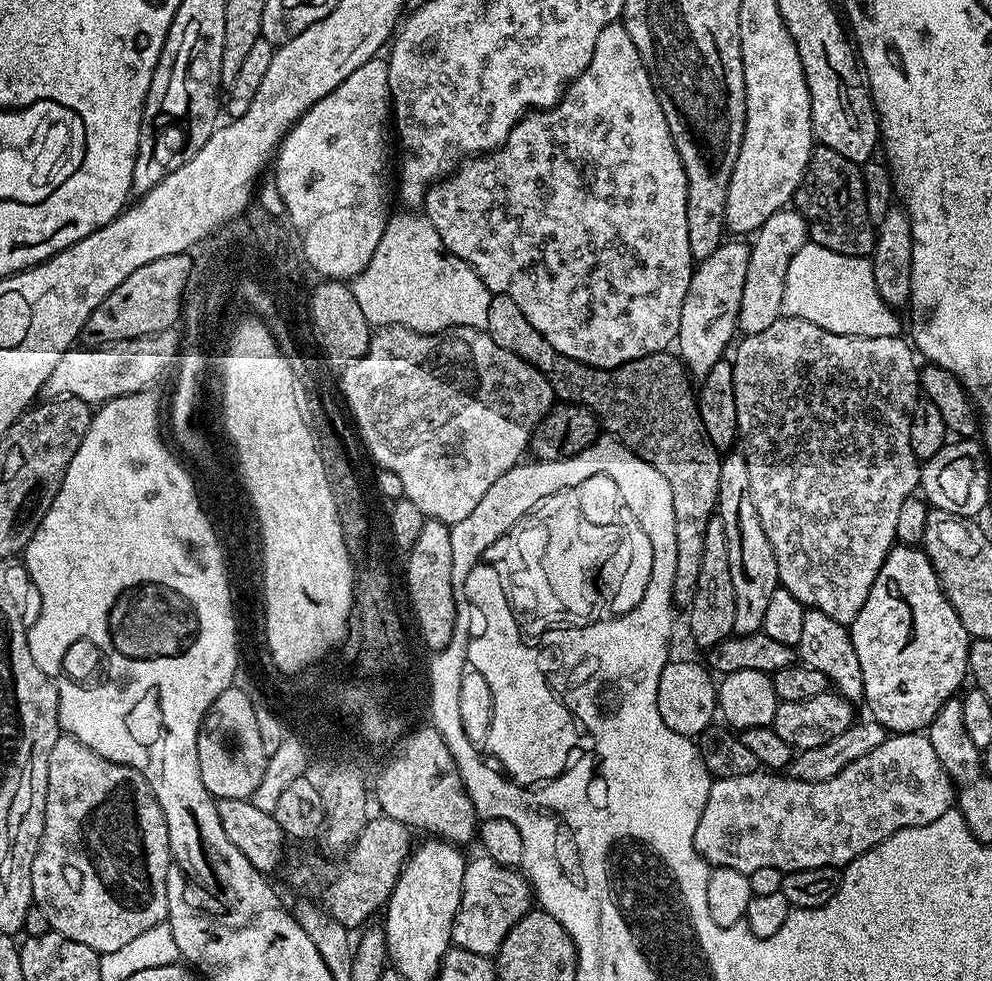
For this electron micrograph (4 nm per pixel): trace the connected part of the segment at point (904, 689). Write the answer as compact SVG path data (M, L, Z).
M897 543L888 551L887 558L882 562L882 570L878 570L878 578L874 578L874 586L870 586L870 594L862 610L858 610L852 619L850 631L854 650L858 650L858 662L862 666L863 703L868 704L872 711L869 712L871 719L878 721L889 733L927 729L934 714L938 714L944 703L965 687L970 637L958 614L954 614L954 606L950 606L944 591L940 589L936 572L923 547Z

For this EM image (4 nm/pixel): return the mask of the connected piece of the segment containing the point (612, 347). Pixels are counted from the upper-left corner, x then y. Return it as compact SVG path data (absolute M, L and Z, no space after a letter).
M623 23L606 26L606 30L598 34L590 66L586 66L580 77L568 85L554 107L529 111L510 130L504 144L492 152L473 155L463 163L429 188L424 195L423 215L432 223L432 228L438 230L438 238L442 238L445 250L469 264L478 278L482 278L489 292L511 298L518 310L526 314L526 322L530 322L530 326L534 326L534 330L538 330L538 334L542 334L554 350L566 354L566 358L574 358L595 368L617 368L631 360L671 349L677 343L678 322L682 322L682 302L686 302L686 290L690 290L694 267L686 235L686 170L674 146L670 126L666 126L666 114L662 114L656 85L648 76L646 66Z

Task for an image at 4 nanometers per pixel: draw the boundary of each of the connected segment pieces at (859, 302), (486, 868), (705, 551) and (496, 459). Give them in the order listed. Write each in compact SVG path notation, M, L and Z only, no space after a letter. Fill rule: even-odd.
M807 243L790 258L790 266L786 270L786 290L782 294L782 312L784 316L797 316L806 322L814 322L814 326L822 326L822 330L830 330L830 334L850 334L862 338L890 338L901 335L900 320L895 311L889 308L878 294L878 286L874 286L874 270L871 259L863 256L847 256L834 254L834 250L826 250L814 243Z
M479 854L464 865L462 902L452 926L452 944L474 954L495 957L506 934L533 907L534 893L523 871L500 865L485 854Z
M719 514L706 522L706 534L702 538L702 567L698 573L698 590L694 590L694 602L687 609L688 632L701 650L712 648L734 633L734 581L730 579L730 550L726 547L726 526L722 526Z
M400 324L377 327L373 331L372 340L366 352L356 361L343 365L341 372L344 372L340 376L340 388L344 391L344 400L348 403L353 418L356 419L356 428L360 431L369 454L377 460L377 465L381 469L398 474L404 491L403 499L414 502L414 506L418 506L418 510L422 510L422 514L427 519L440 520L449 526L462 522L462 518L468 517L474 511L474 506L482 502L486 490L490 490L490 486L494 486L494 482L498 482L502 474L506 474L525 459L537 426L554 403L552 388L543 374L534 370L534 366L510 354L510 350L502 350L502 346L498 346L498 342L494 342L494 338L490 338L487 331L466 326L447 328L441 332L415 332L409 328L403 328Z

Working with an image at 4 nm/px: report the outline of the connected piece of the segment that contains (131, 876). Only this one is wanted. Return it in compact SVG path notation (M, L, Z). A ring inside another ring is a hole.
M62 734L58 738L58 742L54 742L54 750L50 750L50 766L48 767L48 785L46 786L46 814L44 815L44 829L42 830L42 838L38 850L34 854L34 866L30 866L30 886L32 887L32 902L42 914L46 914L49 929L51 931L62 934L66 938L74 938L74 942L82 942L82 946L90 946L101 954L118 950L121 946L126 946L126 942L131 942L133 938L138 938L138 934L142 934L146 930L150 930L150 926L158 926L165 923L168 919L168 867L172 861L170 854L170 842L168 841L168 831L166 830L166 818L162 814L162 806L158 806L158 798L154 798L154 794L150 790L150 786L146 782L146 778L142 778L142 774L138 774L138 770L134 770L128 764L119 764L118 762L110 762L106 758L102 758L94 750L90 750L82 742L78 742L72 736Z

